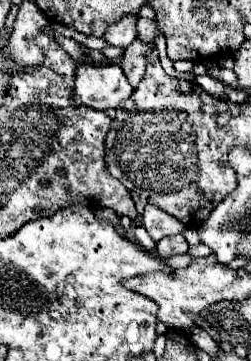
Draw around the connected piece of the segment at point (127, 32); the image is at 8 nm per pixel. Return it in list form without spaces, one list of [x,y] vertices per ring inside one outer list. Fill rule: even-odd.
[[[122,18],[122,22],[110,24],[104,32],[104,40],[116,48],[130,46],[136,40],[136,18]]]

